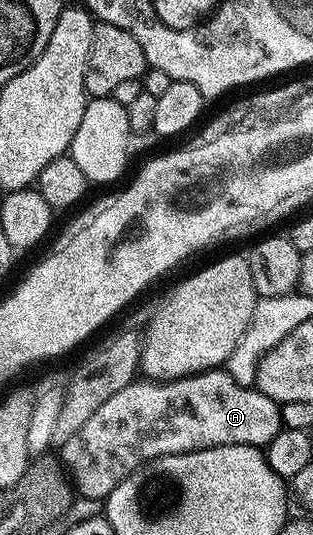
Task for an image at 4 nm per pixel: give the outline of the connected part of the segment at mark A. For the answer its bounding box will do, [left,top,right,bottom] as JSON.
[59,368,284,501]

